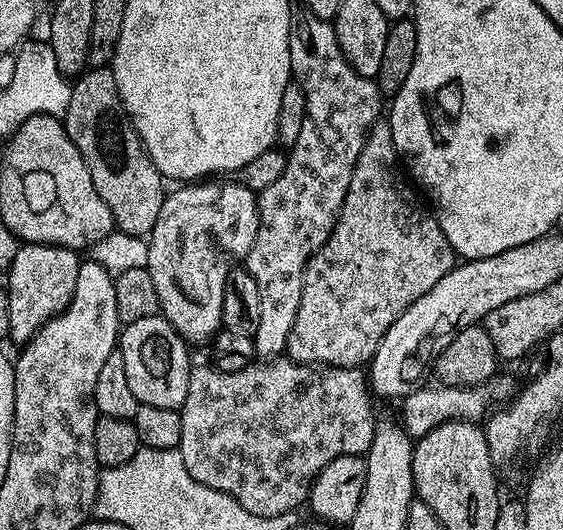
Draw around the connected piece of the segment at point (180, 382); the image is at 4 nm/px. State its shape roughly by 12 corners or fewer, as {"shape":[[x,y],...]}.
{"shape":[[160,314],[122,327],[138,405],[180,409],[186,340]]}

